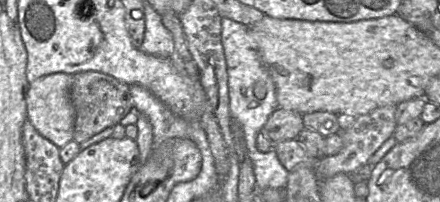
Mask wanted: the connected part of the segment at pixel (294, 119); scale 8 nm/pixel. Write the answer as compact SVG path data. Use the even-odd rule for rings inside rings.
M277 108L268 118L263 132L273 144L296 139L304 128L302 114L283 108Z

